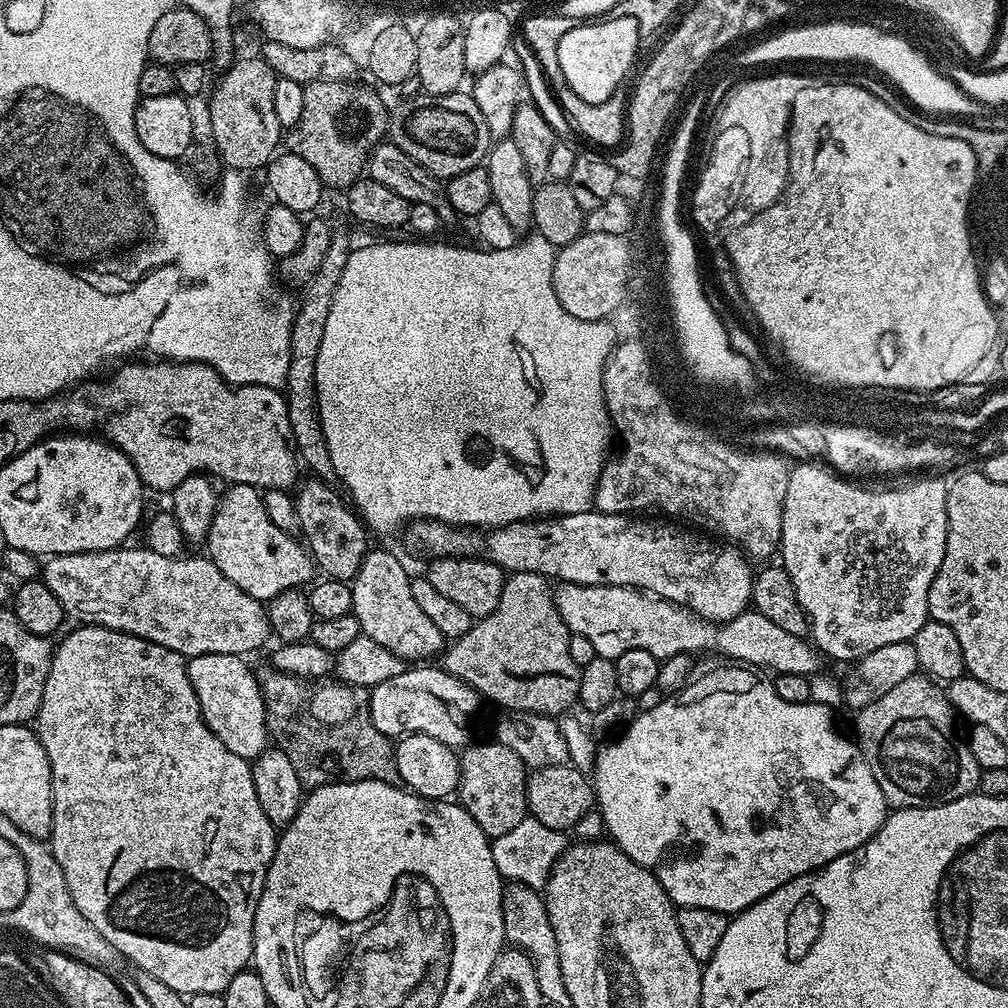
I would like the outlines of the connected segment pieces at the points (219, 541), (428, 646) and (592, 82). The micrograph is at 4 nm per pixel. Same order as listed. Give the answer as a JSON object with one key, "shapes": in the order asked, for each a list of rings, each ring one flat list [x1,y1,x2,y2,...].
{"shapes":[[[233,484,225,489,217,499,214,522,210,526,206,541,207,555,216,563,218,570,222,570,222,574,226,574,226,578,230,578,234,586,250,594,250,598,261,602,270,601,291,588,299,589,307,585,313,579,314,561,306,551,305,545,293,533,278,530,278,526,270,522,270,514,266,514,263,495,245,484]],[[370,550,350,583,351,615,358,618,361,633,374,638,378,646,386,646,390,654,398,654,398,658,406,662,428,662,431,656,439,657,445,651,444,636,434,627,434,622,422,614,418,602,414,602,414,594,410,594,410,575,394,553]],[[612,14,595,22,577,23,565,34,558,43,558,63,565,82,578,98,582,98,582,102,599,106,625,83,640,48,640,28,641,21,623,14]]]}

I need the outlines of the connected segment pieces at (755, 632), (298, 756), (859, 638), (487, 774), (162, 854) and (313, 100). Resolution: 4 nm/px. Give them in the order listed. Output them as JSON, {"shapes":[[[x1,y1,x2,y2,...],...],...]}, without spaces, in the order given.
{"shapes":[[[561,583,554,592,556,598,556,612,562,618,571,634,582,634,594,645,597,656,607,660,616,661,619,656,626,654,626,650,650,650,658,661,668,660,672,655,684,653,697,654,696,652,717,652,732,662,739,662,745,666,769,670,773,668,776,674,802,674,811,677,817,671,816,656,818,652,807,639,789,634,786,630,774,626,770,618,762,613,749,610,738,614,738,618,727,620,725,624,718,625,701,616,695,616,688,609,653,596,651,592,642,592,638,588,623,588,622,586,606,586,595,584,565,584]],[[273,671,272,676,263,677,262,691,264,693,264,714,266,717,266,728,274,739,275,747,279,748,282,754,286,754,286,758,290,758,290,763,294,766,294,774,298,774,301,784,305,789,311,790,321,788,324,784,349,784,350,782,358,782,359,780,377,780,378,782,386,782,387,784,400,784,400,775,398,774,398,766,396,765,396,753,394,744,389,737,384,736,374,726,374,722,370,718,370,710,368,709,369,689,357,688,355,684,345,684,343,682,335,682,331,684,331,679,321,678,319,680,303,680,297,676,291,676,285,672]],[[800,464,790,471,790,482,786,482,786,498,782,506,782,534,778,545,778,560,786,570,790,582,794,586,794,594,808,617,810,640,821,653,824,652,832,660,852,660,859,662,863,656,882,646,890,646,890,642,910,642,922,630,924,623,930,619,928,599,930,586,942,566,942,558,946,554,946,538,948,537,948,501,949,481,916,480,905,488,884,488,875,492,872,488,859,488,851,479,837,474,831,467,819,468,816,464]],[[495,742,476,743,469,743,458,756,460,761,458,803,468,811,470,818,474,818,474,822,478,822,478,826,482,826,486,835,495,838,509,833,529,815,527,782,530,772,522,762,522,758,514,754,514,750]],[[97,624,76,626,76,629,61,644,57,643,55,645,52,654,52,665,46,678,46,686,42,690,40,711,34,720,34,731,40,738,40,744,46,750,48,760,52,763,52,835,50,837,50,847,54,858,58,858,58,866,62,866,62,874,66,874,66,886,70,890,74,906,78,906,78,910,82,910,86,922,90,922,90,926,94,926,94,930,98,930,98,934,102,934,102,938,106,938,106,942,110,942,110,946,114,946,117,953,123,959,125,956,132,963,132,966,146,970,146,974,154,974,154,978,158,978,158,982,166,982,166,986,170,986,170,990,179,992,185,997,190,997,194,994,224,993,230,986,233,978,239,972,243,972,249,967,252,959,254,914,264,889,268,867,276,853,278,828,277,825,270,822,270,818,266,818,262,805,258,803,258,793,254,791,251,763,238,758,238,754,230,754,230,750,226,750,226,746,222,746,222,742,218,742,215,734,204,724,204,719,198,706,198,698,194,694,194,686,190,686,188,660,185,656,178,654,174,650,166,650,166,646,158,646,149,640,143,640,125,632,116,632,112,628,103,628]],[[314,82,304,85,304,93,306,106,302,106,302,118,286,132,287,151,310,162,329,189,347,189,361,179,368,156,385,139,389,113,386,108,384,112,383,102,360,82]]]}

